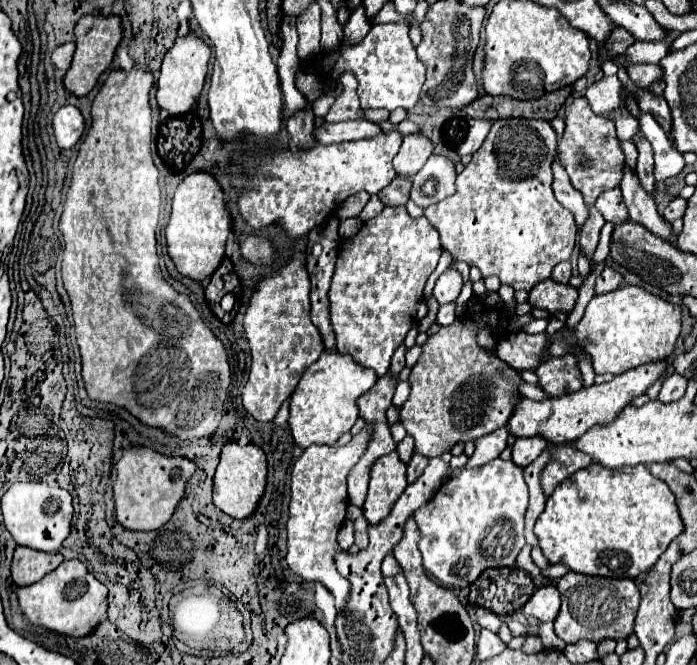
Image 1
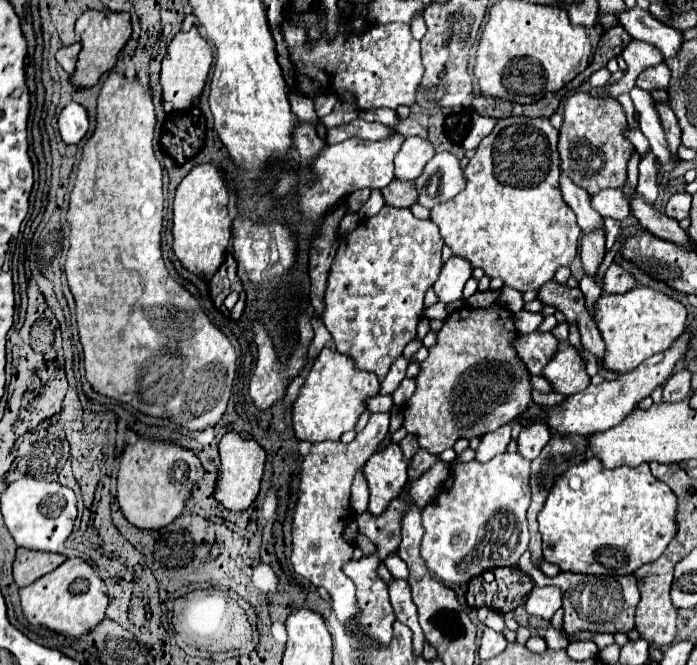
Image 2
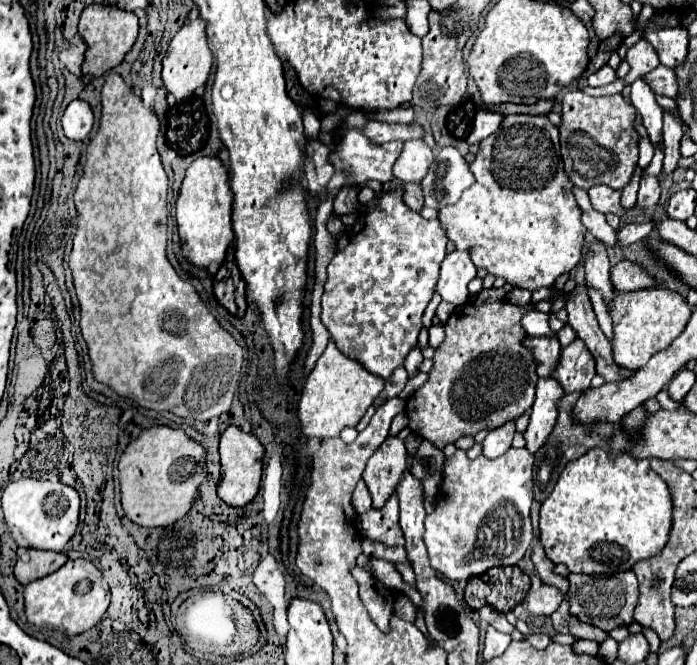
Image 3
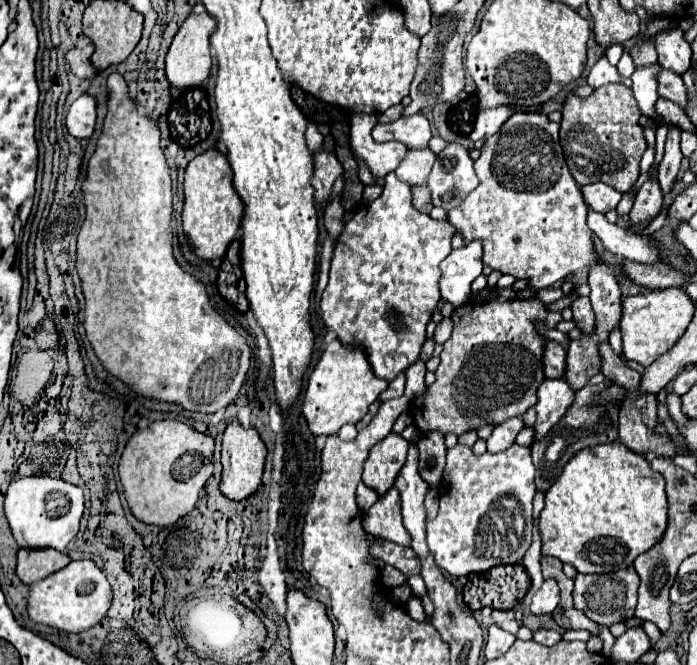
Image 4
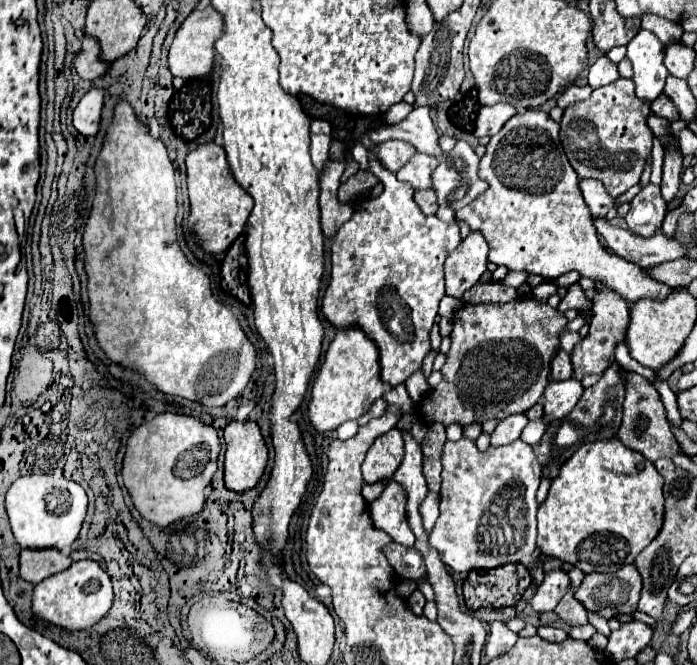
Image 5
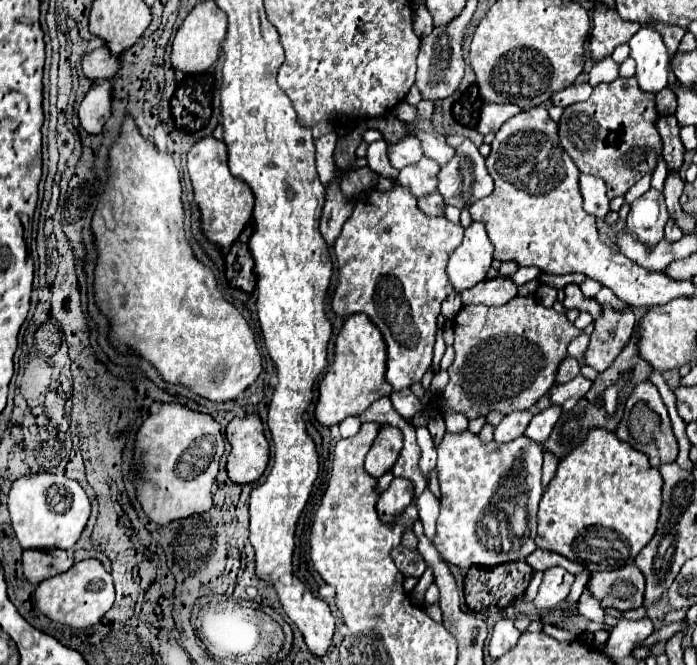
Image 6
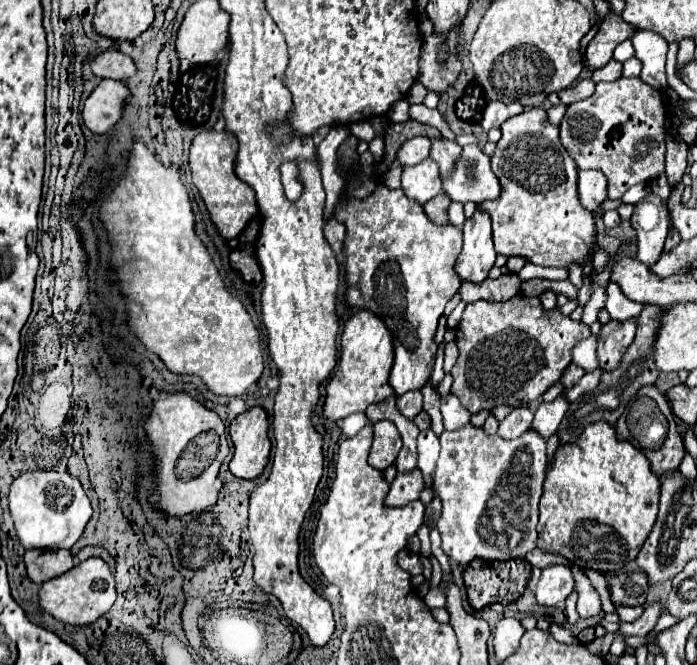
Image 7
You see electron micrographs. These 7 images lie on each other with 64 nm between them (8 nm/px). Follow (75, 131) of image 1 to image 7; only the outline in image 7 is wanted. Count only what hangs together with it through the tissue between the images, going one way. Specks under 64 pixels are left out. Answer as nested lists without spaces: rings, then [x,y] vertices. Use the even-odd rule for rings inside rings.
[[[108,78],[102,80],[84,102],[84,126],[94,134],[104,134],[106,130],[110,130],[120,120],[122,106],[128,96],[130,92],[122,82]]]

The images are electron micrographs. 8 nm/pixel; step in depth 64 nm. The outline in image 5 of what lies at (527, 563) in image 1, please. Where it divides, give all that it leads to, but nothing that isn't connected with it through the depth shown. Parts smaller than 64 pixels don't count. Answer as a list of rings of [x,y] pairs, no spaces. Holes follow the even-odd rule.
[[[634,564],[624,566],[616,574],[586,574],[574,598],[594,614],[610,620],[618,614],[632,614],[638,606],[642,578]]]

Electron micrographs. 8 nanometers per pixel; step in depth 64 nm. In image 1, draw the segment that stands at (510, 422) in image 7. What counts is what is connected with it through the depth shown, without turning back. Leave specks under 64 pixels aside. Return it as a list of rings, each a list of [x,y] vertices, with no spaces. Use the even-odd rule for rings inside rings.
[[[498,428],[496,432],[490,432],[484,438],[476,440],[476,450],[474,454],[468,458],[464,468],[476,468],[476,466],[484,466],[488,460],[498,458],[500,452],[506,448],[506,440],[508,440],[508,430],[506,428]]]

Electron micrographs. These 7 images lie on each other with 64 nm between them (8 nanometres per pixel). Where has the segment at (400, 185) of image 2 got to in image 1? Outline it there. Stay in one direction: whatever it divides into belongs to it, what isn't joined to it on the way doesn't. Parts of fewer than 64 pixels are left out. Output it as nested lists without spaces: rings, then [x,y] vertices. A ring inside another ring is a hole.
[[[396,176],[386,188],[382,188],[376,196],[382,200],[384,206],[404,206],[408,202],[412,180],[406,176]]]

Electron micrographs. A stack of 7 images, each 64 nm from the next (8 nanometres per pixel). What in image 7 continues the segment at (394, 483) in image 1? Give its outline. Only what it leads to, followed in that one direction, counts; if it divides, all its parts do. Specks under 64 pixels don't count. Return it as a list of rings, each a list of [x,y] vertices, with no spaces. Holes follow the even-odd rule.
[[[384,420],[374,424],[374,444],[368,456],[368,464],[376,470],[386,470],[388,466],[394,464],[398,452],[402,448],[402,438],[398,428]]]

